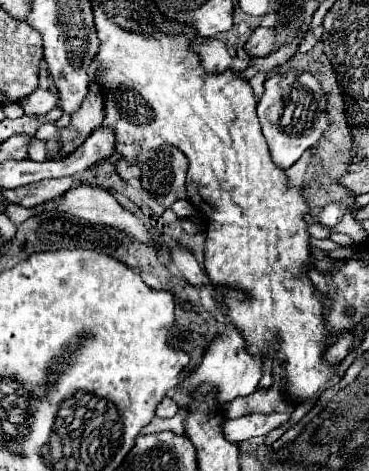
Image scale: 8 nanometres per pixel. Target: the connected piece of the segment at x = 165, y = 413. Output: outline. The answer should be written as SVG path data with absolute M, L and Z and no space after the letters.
M164 398L156 408L156 416L160 416L160 418L172 418L176 412L178 412L178 406L170 398Z

